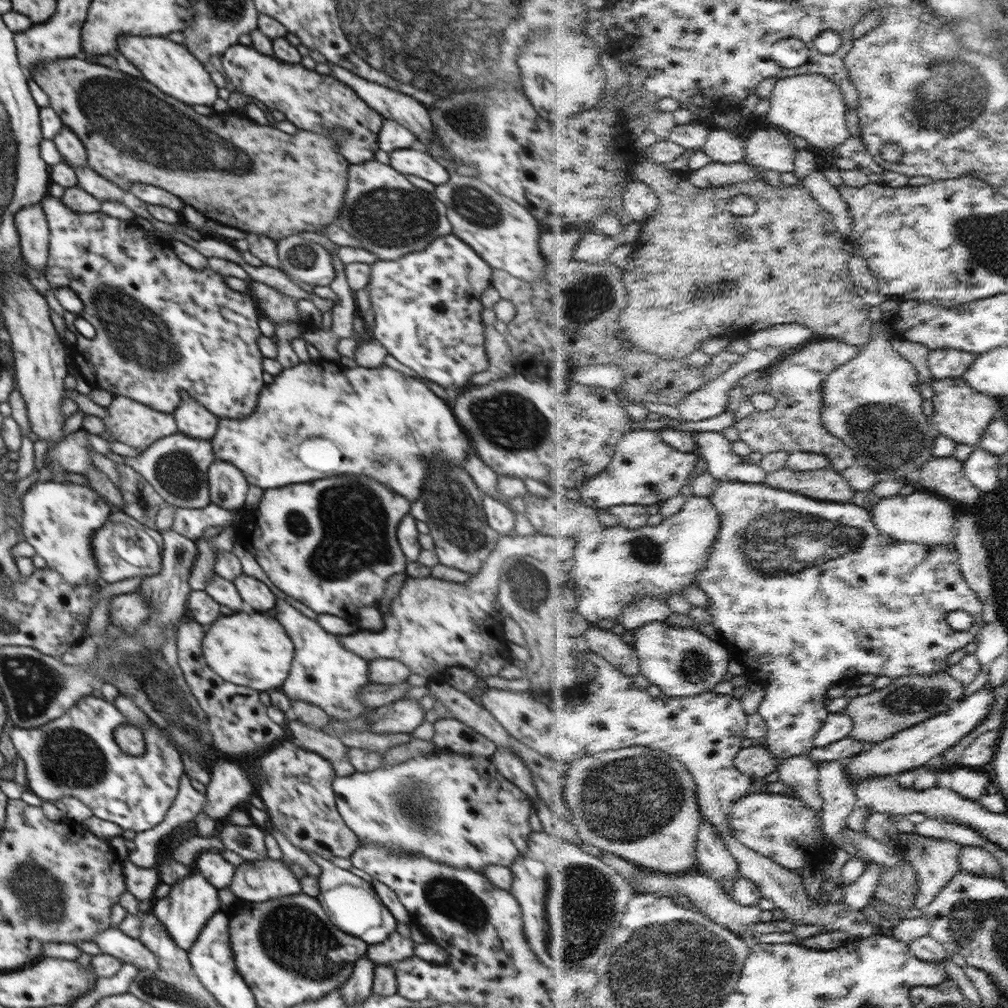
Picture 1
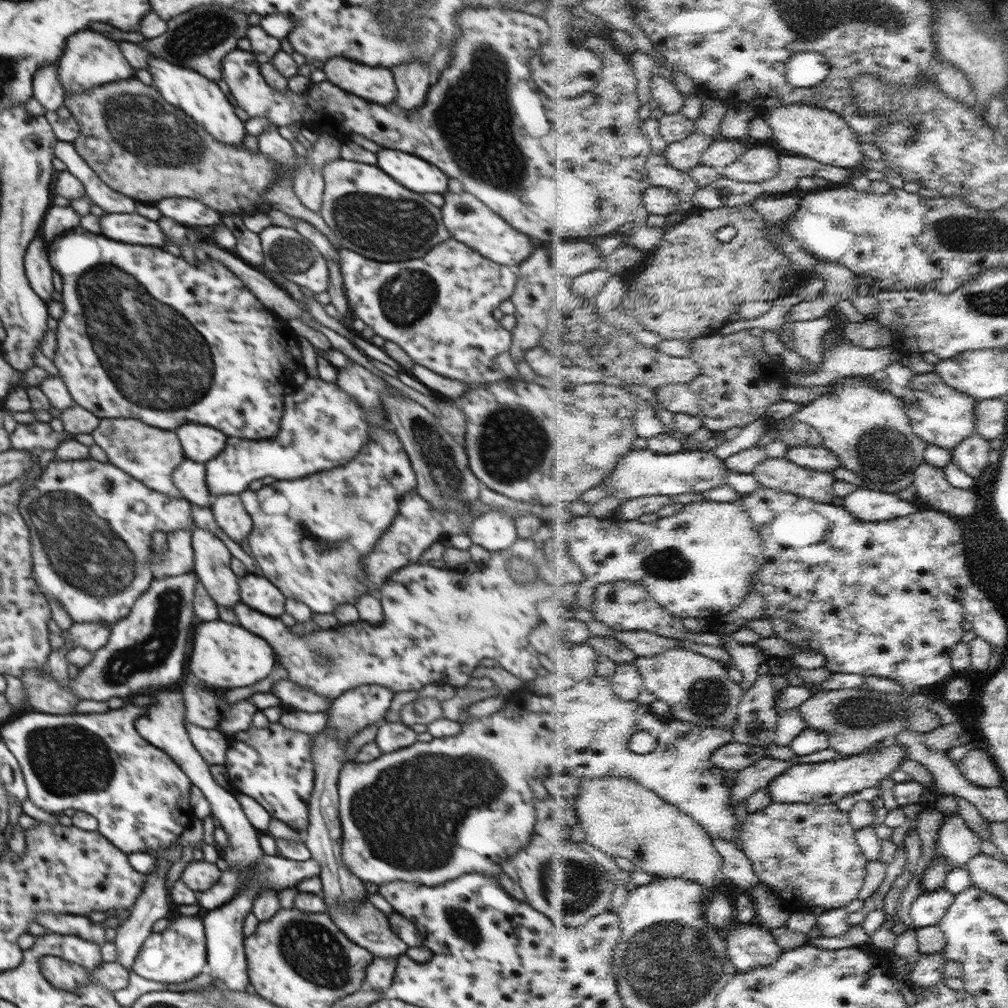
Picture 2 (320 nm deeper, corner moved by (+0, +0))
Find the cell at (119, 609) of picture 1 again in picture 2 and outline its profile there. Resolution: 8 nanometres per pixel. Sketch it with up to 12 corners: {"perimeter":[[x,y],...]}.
{"perimeter":[[73,623],[69,642],[92,653],[109,639],[112,624]]}

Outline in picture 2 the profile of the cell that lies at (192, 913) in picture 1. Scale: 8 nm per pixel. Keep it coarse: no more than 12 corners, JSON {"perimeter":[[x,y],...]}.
{"perimeter":[[202,913],[144,941],[131,970],[182,984],[206,971]]}

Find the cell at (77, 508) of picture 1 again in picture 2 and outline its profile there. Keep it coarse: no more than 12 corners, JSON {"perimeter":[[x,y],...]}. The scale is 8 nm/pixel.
{"perimeter":[[52,459],[21,495],[33,578],[113,625],[188,500],[112,463]]}

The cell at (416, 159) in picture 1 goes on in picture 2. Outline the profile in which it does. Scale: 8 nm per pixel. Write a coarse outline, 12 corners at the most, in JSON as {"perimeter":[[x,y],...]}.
{"perimeter":[[380,150],[378,166],[418,194],[447,192],[448,176],[412,154]]}

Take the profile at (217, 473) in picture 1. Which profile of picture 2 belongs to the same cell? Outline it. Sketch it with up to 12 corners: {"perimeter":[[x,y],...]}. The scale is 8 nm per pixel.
{"perimeter":[[239,494],[212,507],[218,526],[240,544],[253,522]]}

